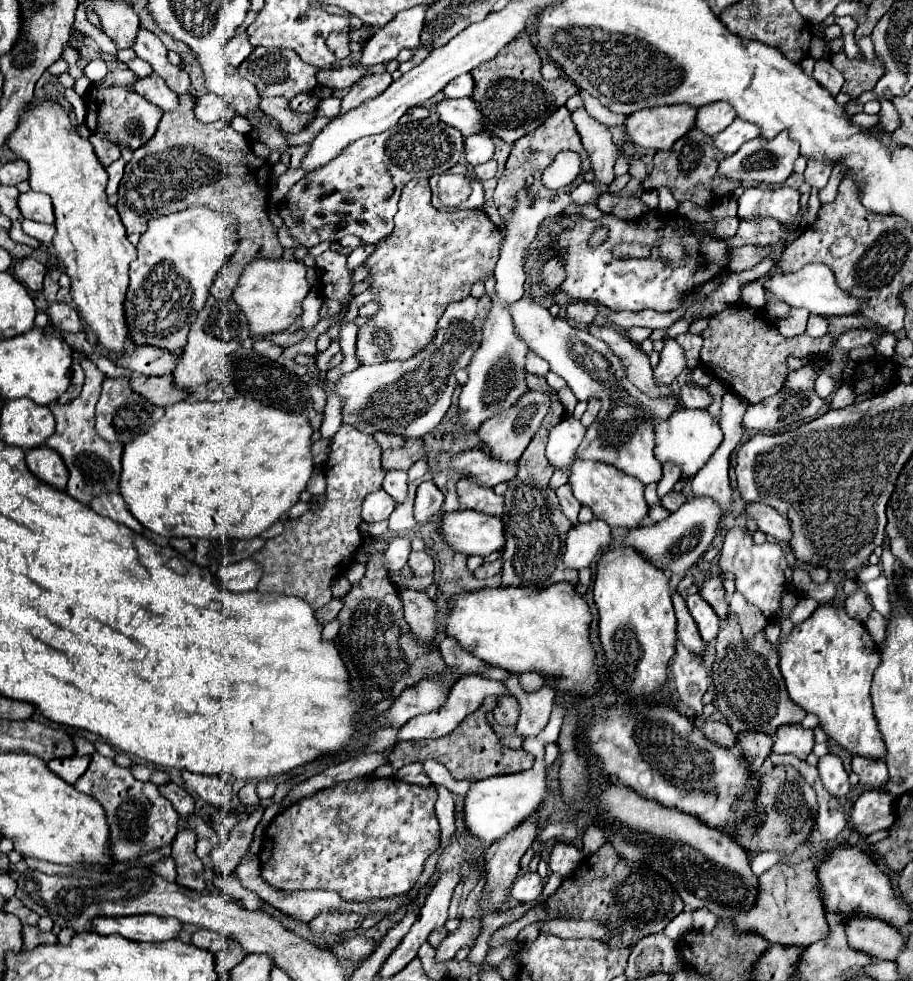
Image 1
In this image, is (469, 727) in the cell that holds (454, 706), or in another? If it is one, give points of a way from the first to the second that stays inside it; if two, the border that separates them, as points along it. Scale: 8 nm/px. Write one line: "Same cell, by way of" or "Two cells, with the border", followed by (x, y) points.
Two cells, with the border (398, 741), (447, 736), (460, 725), (464, 718), (472, 715), (482, 705), (484, 698), (493, 695), (497, 697)

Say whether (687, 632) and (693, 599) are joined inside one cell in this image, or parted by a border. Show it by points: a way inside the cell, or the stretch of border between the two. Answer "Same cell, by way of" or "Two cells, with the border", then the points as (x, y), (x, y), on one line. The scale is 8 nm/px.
Two cells, with the border (686, 600), (688, 610), (694, 622), (698, 625), (700, 636), (707, 644)

